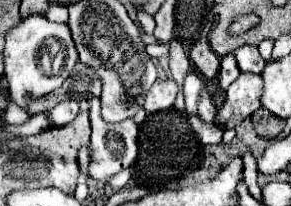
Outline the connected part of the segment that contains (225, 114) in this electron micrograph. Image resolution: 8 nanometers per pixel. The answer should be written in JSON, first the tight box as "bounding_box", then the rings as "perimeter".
{"bounding_box":[214,73,262,129],"perimeter":[[[240,73],[240,77],[228,87],[226,101],[218,109],[214,123],[220,129],[234,129],[256,109],[260,109],[262,77],[256,73]]]}

